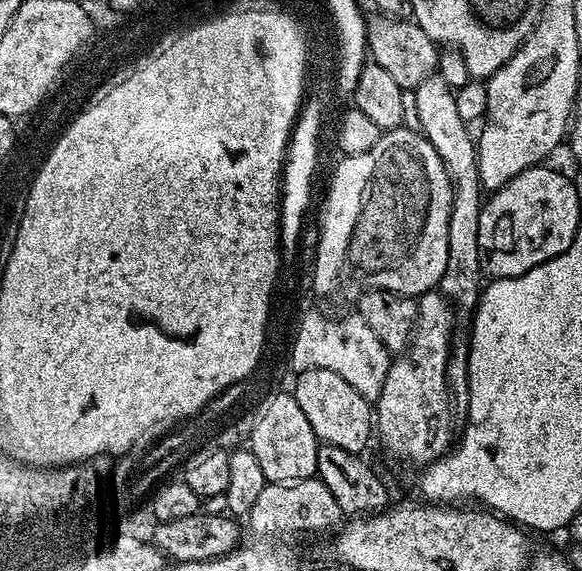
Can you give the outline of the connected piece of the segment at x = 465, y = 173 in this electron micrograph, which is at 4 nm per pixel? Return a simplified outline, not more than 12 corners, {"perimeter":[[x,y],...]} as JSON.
{"perimeter":[[454,87],[412,91],[416,125],[453,181],[439,289],[472,312],[483,289],[483,187]]}

